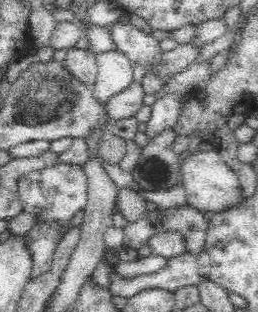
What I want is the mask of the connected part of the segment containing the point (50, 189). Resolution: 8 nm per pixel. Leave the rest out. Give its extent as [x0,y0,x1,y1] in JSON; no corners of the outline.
[18,164,87,224]

